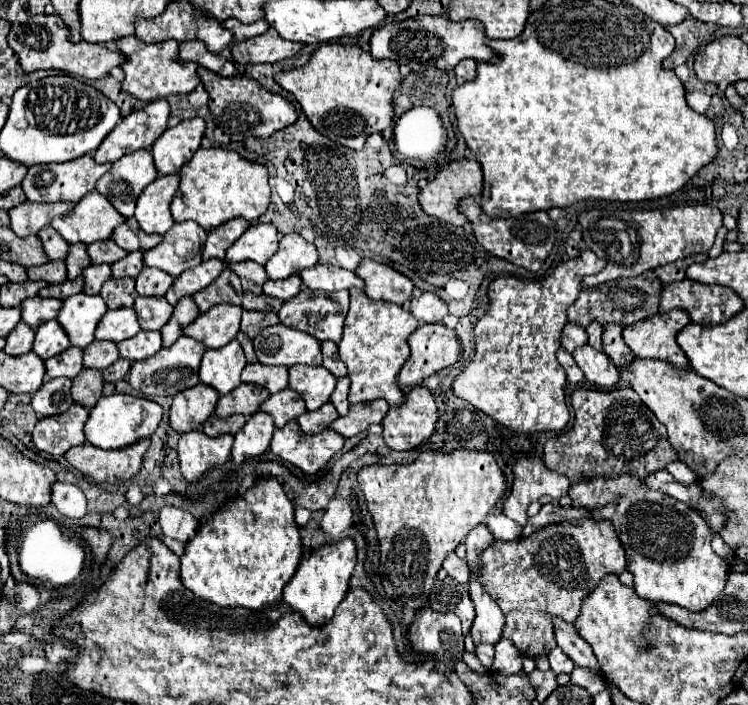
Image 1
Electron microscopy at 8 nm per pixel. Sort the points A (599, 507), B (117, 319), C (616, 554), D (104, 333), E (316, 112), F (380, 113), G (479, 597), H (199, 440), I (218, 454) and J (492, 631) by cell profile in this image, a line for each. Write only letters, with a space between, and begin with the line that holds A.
A
B D
C
E F
G J
H I

